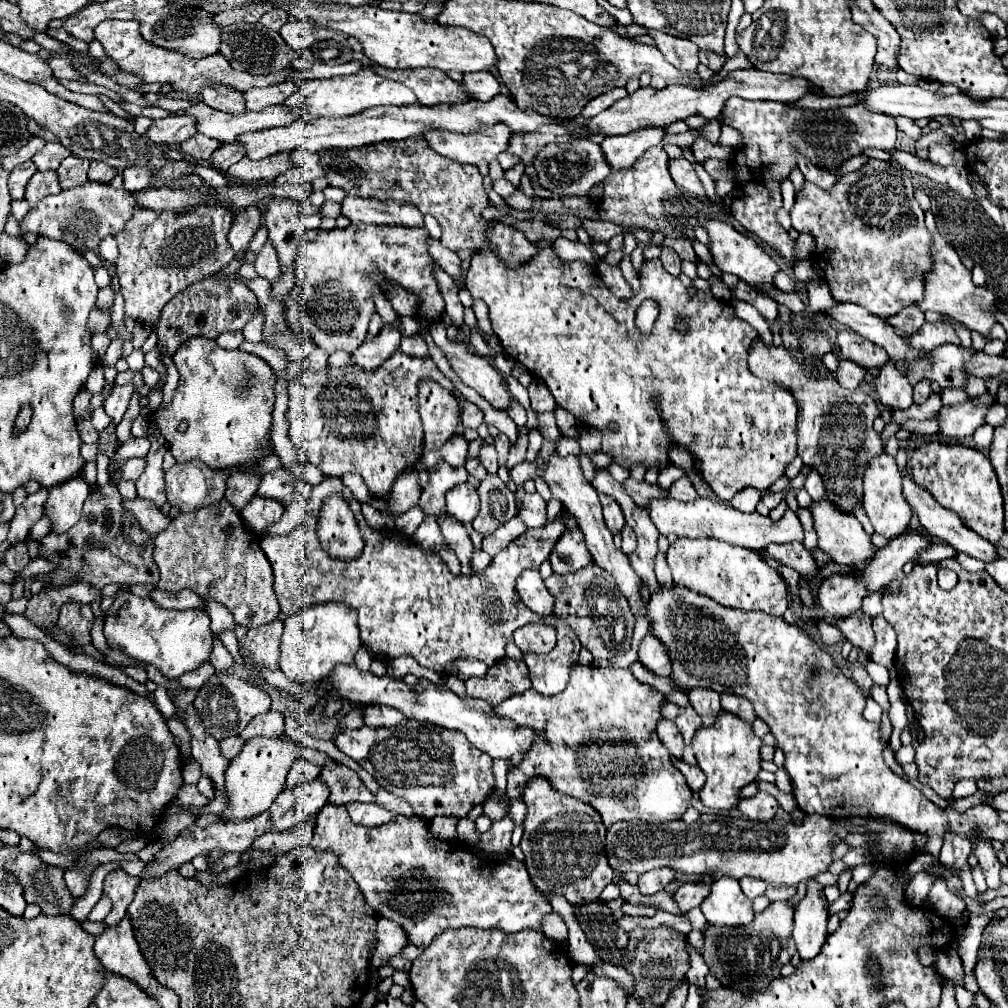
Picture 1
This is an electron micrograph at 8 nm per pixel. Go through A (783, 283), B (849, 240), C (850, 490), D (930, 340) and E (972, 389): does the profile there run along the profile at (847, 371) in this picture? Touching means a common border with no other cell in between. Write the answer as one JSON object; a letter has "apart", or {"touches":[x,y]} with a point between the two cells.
{"A":"apart","B":"apart","C":{"touches":[840,383]},"D":"apart","E":"apart"}

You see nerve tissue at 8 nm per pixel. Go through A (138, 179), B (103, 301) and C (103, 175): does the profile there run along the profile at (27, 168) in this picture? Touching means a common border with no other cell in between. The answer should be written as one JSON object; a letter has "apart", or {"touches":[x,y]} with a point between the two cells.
{"A":"apart","B":"apart","C":"apart"}

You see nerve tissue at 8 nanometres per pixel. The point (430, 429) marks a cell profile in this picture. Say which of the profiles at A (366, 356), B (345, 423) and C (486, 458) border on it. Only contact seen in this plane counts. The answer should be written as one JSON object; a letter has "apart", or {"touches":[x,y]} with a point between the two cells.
{"A":"apart","B":{"touches":[418,404]},"C":"apart"}

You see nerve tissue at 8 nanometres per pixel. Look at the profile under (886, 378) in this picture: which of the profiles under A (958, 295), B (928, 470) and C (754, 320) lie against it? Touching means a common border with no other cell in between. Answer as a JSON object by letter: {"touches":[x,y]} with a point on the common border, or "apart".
{"A":"apart","B":"apart","C":"apart"}

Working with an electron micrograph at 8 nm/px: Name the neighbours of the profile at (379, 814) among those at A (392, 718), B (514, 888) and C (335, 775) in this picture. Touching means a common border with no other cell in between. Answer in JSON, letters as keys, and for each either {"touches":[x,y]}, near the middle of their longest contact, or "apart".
{"A":"apart","B":{"touches":[366,825]},"C":{"touches":[360,802]}}

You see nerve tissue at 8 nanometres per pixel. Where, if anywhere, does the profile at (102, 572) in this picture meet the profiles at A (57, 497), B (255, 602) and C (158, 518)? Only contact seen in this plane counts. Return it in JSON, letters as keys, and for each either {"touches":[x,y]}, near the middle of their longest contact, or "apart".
{"A":{"touches":[78,519]},"B":{"touches":[155,561]},"C":{"touches":[135,519]}}

